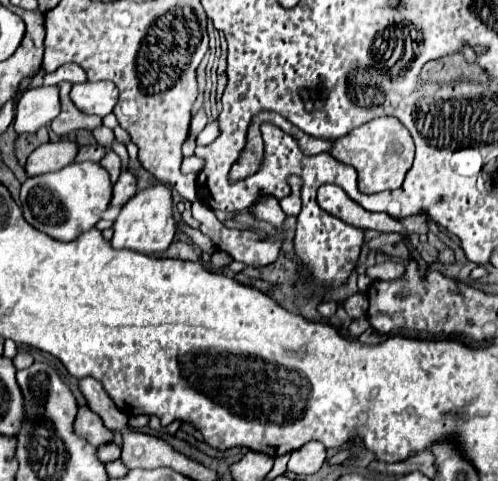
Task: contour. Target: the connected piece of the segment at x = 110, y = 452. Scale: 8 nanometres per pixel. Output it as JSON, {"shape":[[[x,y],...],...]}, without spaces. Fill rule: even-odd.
{"shape":[[[103,443],[103,445],[97,447],[97,457],[99,457],[99,461],[103,461],[103,463],[119,459],[119,453],[121,453],[121,451],[119,451],[119,445],[117,445],[117,443]]]}

